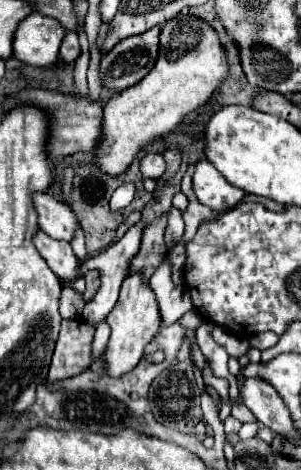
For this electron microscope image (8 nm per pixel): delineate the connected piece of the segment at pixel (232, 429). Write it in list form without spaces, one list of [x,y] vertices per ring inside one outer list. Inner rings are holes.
[[[227,417],[225,421],[223,421],[223,425],[225,425],[225,435],[227,435],[227,441],[231,443],[231,445],[235,445],[237,441],[239,441],[239,429],[241,429],[241,423],[235,419],[235,417]]]

